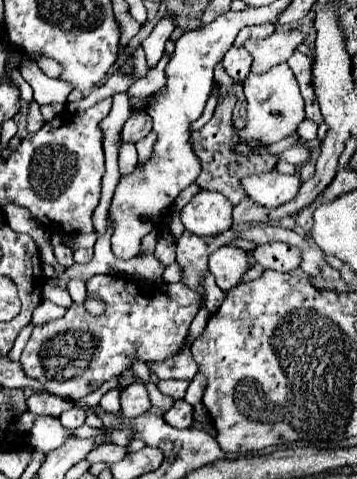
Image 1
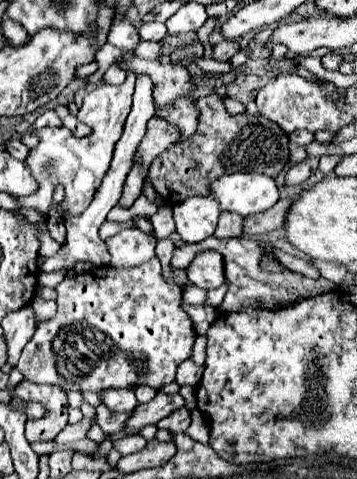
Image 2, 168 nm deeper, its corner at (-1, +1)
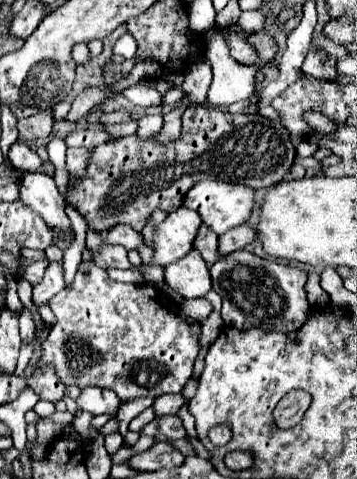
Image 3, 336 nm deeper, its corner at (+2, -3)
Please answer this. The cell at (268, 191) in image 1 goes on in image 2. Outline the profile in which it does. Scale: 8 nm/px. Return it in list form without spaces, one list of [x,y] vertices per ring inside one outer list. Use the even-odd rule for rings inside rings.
[[[239,171],[213,181],[213,197],[221,203],[223,211],[249,217],[273,207],[279,201],[279,187],[273,177]]]

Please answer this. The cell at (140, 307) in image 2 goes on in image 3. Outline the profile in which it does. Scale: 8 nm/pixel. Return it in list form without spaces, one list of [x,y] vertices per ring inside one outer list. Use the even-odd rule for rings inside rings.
[[[82,261],[80,267],[78,267],[78,273],[76,273],[76,279],[74,279],[74,285],[72,289],[62,289],[58,295],[52,297],[50,301],[50,309],[52,313],[56,315],[56,325],[52,327],[48,339],[44,341],[42,345],[42,359],[40,363],[36,365],[36,369],[40,369],[42,365],[54,365],[58,369],[58,375],[62,377],[62,381],[66,385],[78,385],[80,389],[84,387],[104,387],[104,389],[110,389],[114,391],[122,401],[128,401],[128,399],[134,399],[134,397],[160,397],[160,395],[166,395],[166,393],[180,393],[186,385],[186,381],[192,377],[192,369],[194,369],[194,359],[200,351],[200,345],[198,345],[198,337],[200,337],[200,325],[190,321],[164,293],[160,293],[156,287],[146,287],[146,285],[132,285],[132,283],[118,283],[114,279],[108,277],[108,273],[100,267],[96,267],[92,261]]]

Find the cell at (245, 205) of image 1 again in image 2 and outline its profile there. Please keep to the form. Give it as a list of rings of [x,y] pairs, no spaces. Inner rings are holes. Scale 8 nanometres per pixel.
[[[223,211],[221,217],[219,217],[215,237],[219,237],[219,239],[239,237],[243,233],[243,221],[245,221],[245,217],[241,217],[237,213],[231,213],[231,211]]]

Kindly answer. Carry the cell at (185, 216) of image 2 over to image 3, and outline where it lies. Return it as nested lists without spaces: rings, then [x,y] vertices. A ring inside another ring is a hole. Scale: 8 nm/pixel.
[[[180,207],[174,213],[170,213],[160,225],[154,227],[152,237],[152,265],[168,265],[184,257],[188,251],[192,251],[194,233],[198,233],[198,227],[202,221],[192,209]]]

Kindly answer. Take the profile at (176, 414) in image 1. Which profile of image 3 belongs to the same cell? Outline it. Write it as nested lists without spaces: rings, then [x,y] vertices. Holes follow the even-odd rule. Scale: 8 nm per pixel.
[[[168,415],[168,417],[154,417],[146,427],[142,427],[142,433],[150,437],[164,437],[168,441],[186,437],[186,429],[182,425],[182,419],[178,415]]]

